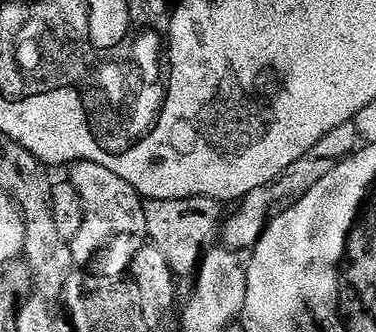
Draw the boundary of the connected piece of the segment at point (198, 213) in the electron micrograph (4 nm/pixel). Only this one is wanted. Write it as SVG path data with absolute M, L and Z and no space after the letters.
M184 196L172 199L147 198L144 202L145 231L149 244L159 248L175 276L189 276L201 258L208 237L217 230L222 217L219 202L210 196Z

